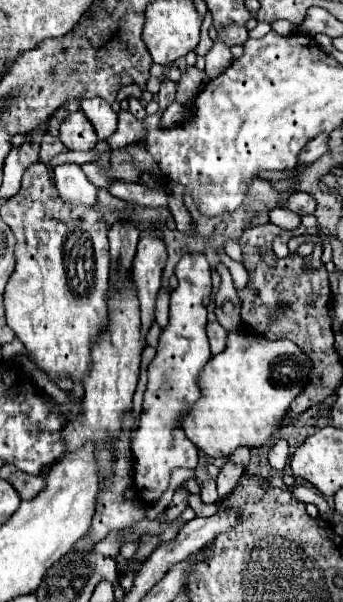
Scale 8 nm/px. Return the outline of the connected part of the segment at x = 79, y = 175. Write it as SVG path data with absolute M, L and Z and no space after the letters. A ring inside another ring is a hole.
M58 164L54 166L54 176L58 194L68 204L96 204L96 186L86 178L78 164Z

